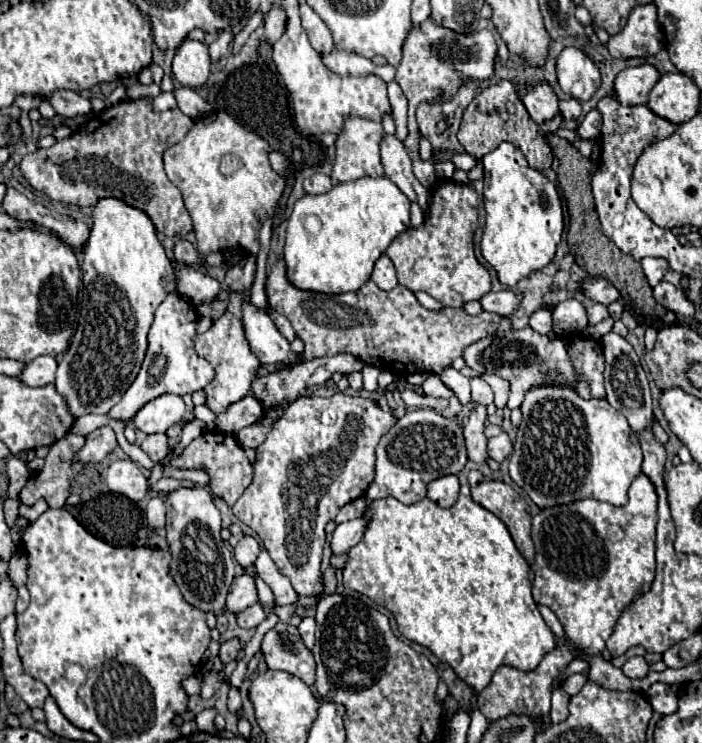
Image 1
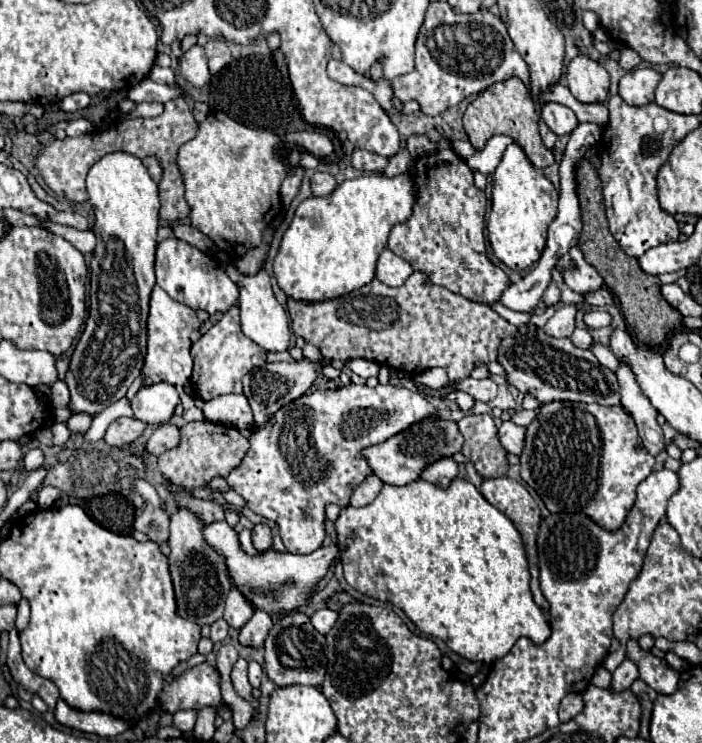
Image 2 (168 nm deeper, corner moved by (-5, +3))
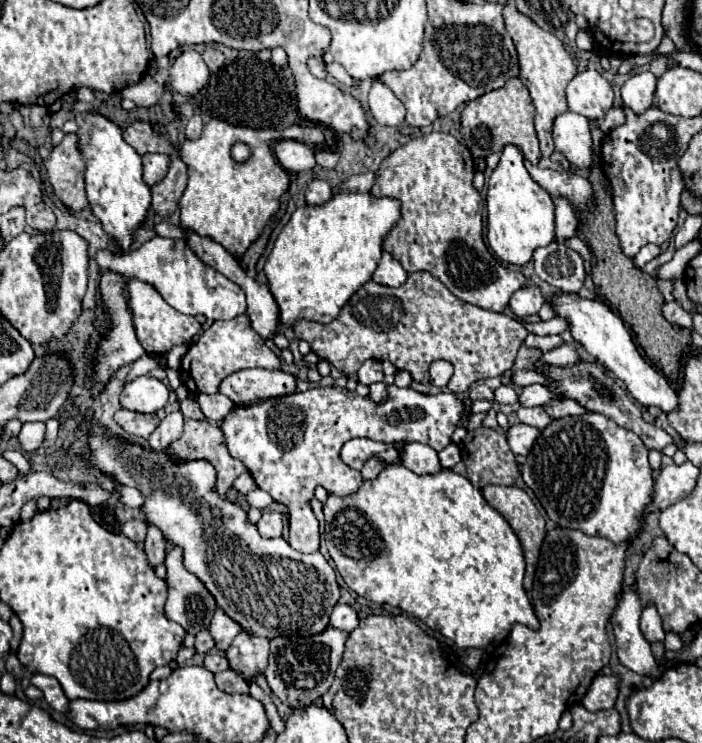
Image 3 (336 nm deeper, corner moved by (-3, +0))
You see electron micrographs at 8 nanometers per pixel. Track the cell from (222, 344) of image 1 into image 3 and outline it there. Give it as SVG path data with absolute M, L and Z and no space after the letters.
M240 314L228 322L218 320L214 322L204 334L194 342L182 358L182 382L192 394L216 394L220 382L238 370L244 368L266 368L266 370L280 370L278 354L266 346L266 340L250 326L246 314Z

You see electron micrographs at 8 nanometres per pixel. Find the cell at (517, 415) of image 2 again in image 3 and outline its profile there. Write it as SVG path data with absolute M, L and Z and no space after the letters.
M556 398L552 400L550 404L544 406L546 412L552 416L552 418L564 418L564 416L580 416L580 414L586 414L590 412L588 408L584 408L582 404L576 404L576 400L568 400L568 398Z

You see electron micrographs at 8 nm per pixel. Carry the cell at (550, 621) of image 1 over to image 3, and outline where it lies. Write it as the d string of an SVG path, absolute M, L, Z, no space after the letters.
M486 486L482 490L486 502L496 508L504 518L506 522L512 526L512 530L516 532L516 536L520 538L522 542L522 548L524 548L524 560L526 560L526 576L524 576L524 588L530 590L532 588L532 580L534 580L534 570L536 570L536 562L538 562L538 554L540 554L540 546L544 542L544 536L546 536L546 522L544 518L540 516L540 512L536 510L534 502L530 500L530 496L516 488L516 486Z

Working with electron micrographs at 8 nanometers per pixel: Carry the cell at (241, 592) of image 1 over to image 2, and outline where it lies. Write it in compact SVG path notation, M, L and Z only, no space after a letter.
M232 589L228 593L226 609L224 609L224 619L228 621L228 625L240 629L252 617L252 613L254 613L254 605L250 605L250 601L246 601L246 597L238 593L238 589Z

